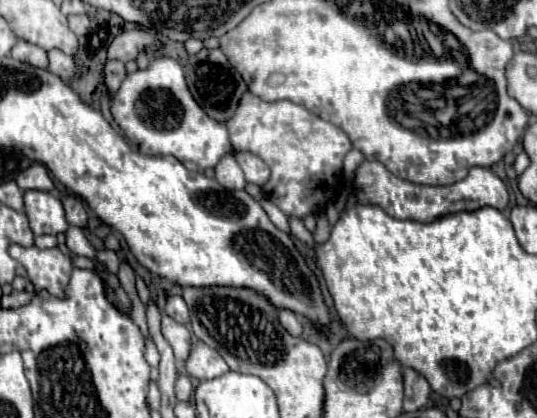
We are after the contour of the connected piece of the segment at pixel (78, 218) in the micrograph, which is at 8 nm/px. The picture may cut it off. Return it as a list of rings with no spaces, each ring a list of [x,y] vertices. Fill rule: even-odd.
[[[68,196],[64,200],[64,210],[66,210],[66,220],[70,226],[78,226],[78,228],[86,228],[88,226],[88,214],[80,202],[80,198]]]

